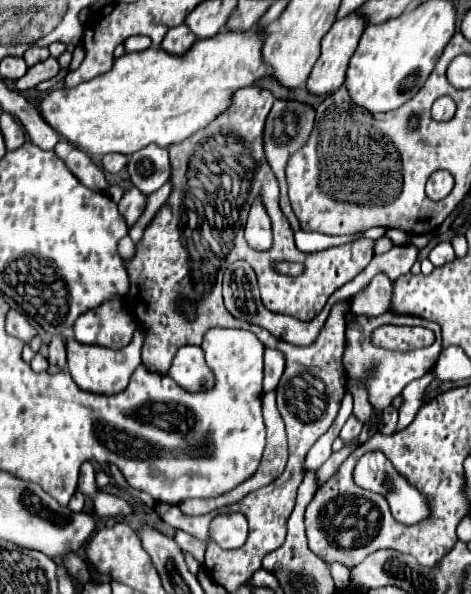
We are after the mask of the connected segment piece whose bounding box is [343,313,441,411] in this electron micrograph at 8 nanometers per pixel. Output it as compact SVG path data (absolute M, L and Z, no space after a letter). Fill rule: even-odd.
M383 313L379 317L353 317L349 315L347 317L349 323L347 323L347 347L345 347L345 355L343 355L343 363L345 363L345 371L351 379L359 379L359 377L365 377L367 369L375 369L371 381L369 381L369 403L375 407L375 411L383 411L387 409L393 399L397 395L401 395L401 391L405 389L407 383L411 383L413 379L419 379L421 375L429 373L437 359L439 359L439 353L441 353L441 329L437 323L433 321L427 321L427 319L421 319L421 317L401 317L401 315L393 315L393 313ZM383 325L417 325L417 327L427 327L435 333L435 341L433 345L429 345L427 349L423 351L405 351L405 353L399 353L399 351L391 351L391 349L381 349L377 345L373 345L371 341L371 333L377 329L377 327L383 327Z

